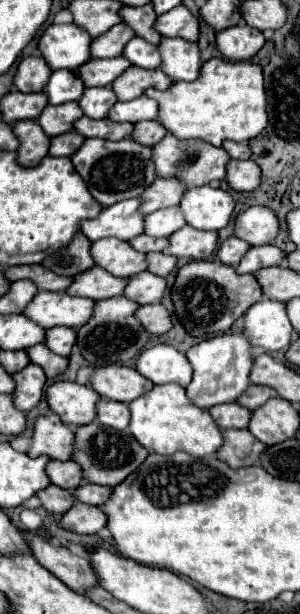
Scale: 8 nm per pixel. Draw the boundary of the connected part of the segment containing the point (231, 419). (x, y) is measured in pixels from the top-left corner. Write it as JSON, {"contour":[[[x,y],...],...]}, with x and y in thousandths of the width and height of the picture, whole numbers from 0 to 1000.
{"contour":[[[793,655],[727,658],[727,661],[700,664],[700,674],[733,697],[827,697],[833,681],[840,681],[840,671],[813,661],[800,661]]]}

